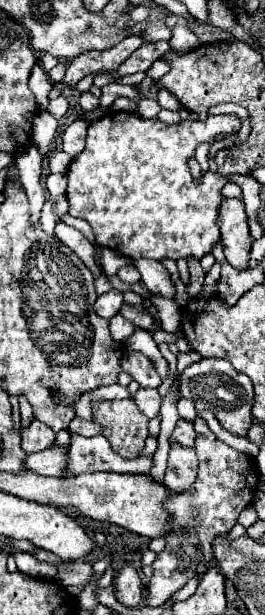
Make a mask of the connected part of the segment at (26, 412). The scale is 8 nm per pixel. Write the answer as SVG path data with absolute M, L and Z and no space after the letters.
M20 395L18 397L19 404L20 404L20 415L21 415L21 427L25 428L30 423L30 420L32 420L33 416L33 410L28 402L27 398L24 395Z

